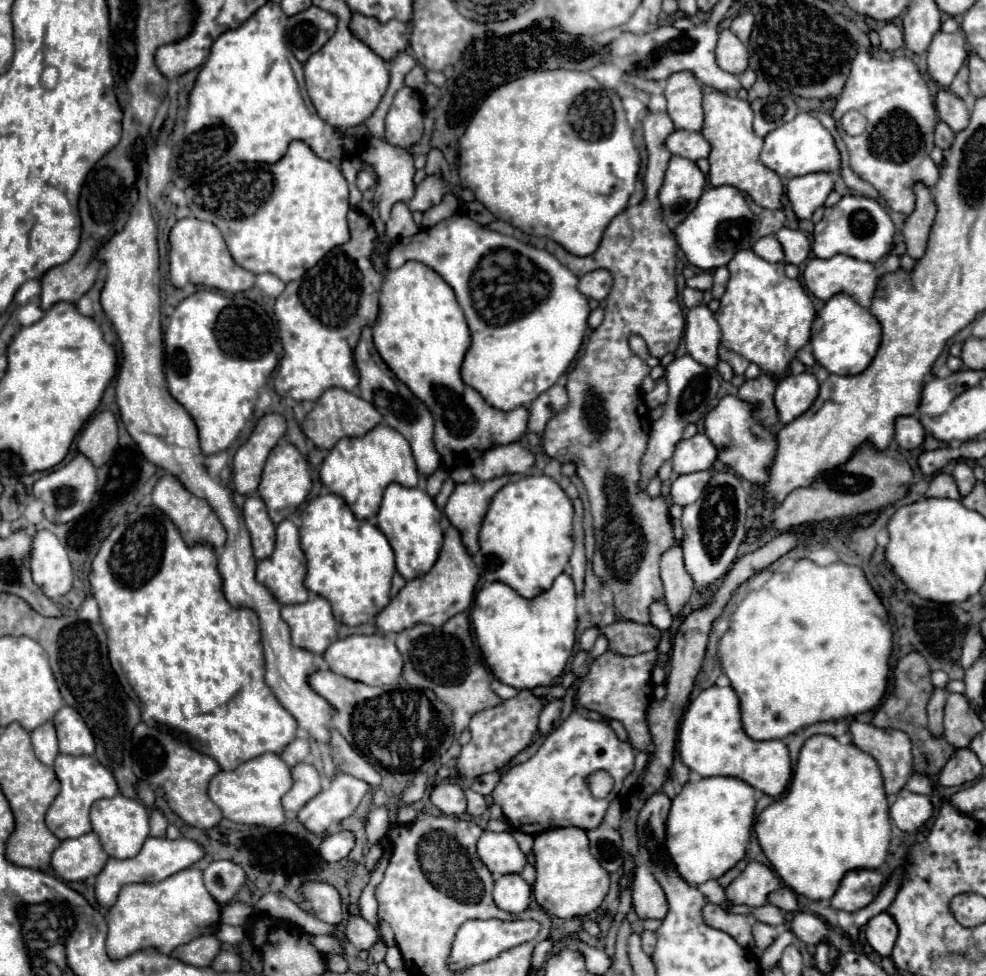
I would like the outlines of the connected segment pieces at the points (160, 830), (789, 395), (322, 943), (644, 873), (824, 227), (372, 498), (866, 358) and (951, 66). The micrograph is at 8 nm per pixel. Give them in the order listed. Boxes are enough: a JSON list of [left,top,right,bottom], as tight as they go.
[[150,811,168,837],[774,373,818,423],[314,935,344,955],[632,865,668,919],[812,195,894,263],[320,425,418,519],[812,293,882,375],[928,31,968,89]]

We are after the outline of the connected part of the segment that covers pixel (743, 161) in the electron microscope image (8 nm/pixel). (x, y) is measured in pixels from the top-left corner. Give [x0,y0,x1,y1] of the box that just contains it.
[702,91,784,209]

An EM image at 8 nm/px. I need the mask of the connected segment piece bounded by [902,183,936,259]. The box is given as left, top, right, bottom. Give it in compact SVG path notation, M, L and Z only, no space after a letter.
M918 183L914 191L916 191L916 209L912 215L908 215L902 235L904 235L904 243L906 243L906 253L912 259L920 259L926 251L928 235L930 235L934 215L936 215L936 205L934 205L934 199L926 185Z

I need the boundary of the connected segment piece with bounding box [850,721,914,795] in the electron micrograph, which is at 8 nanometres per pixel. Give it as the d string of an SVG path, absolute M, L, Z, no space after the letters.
M858 721L850 725L850 735L856 747L878 761L886 793L896 795L914 773L908 735L898 729L880 729L872 723Z

